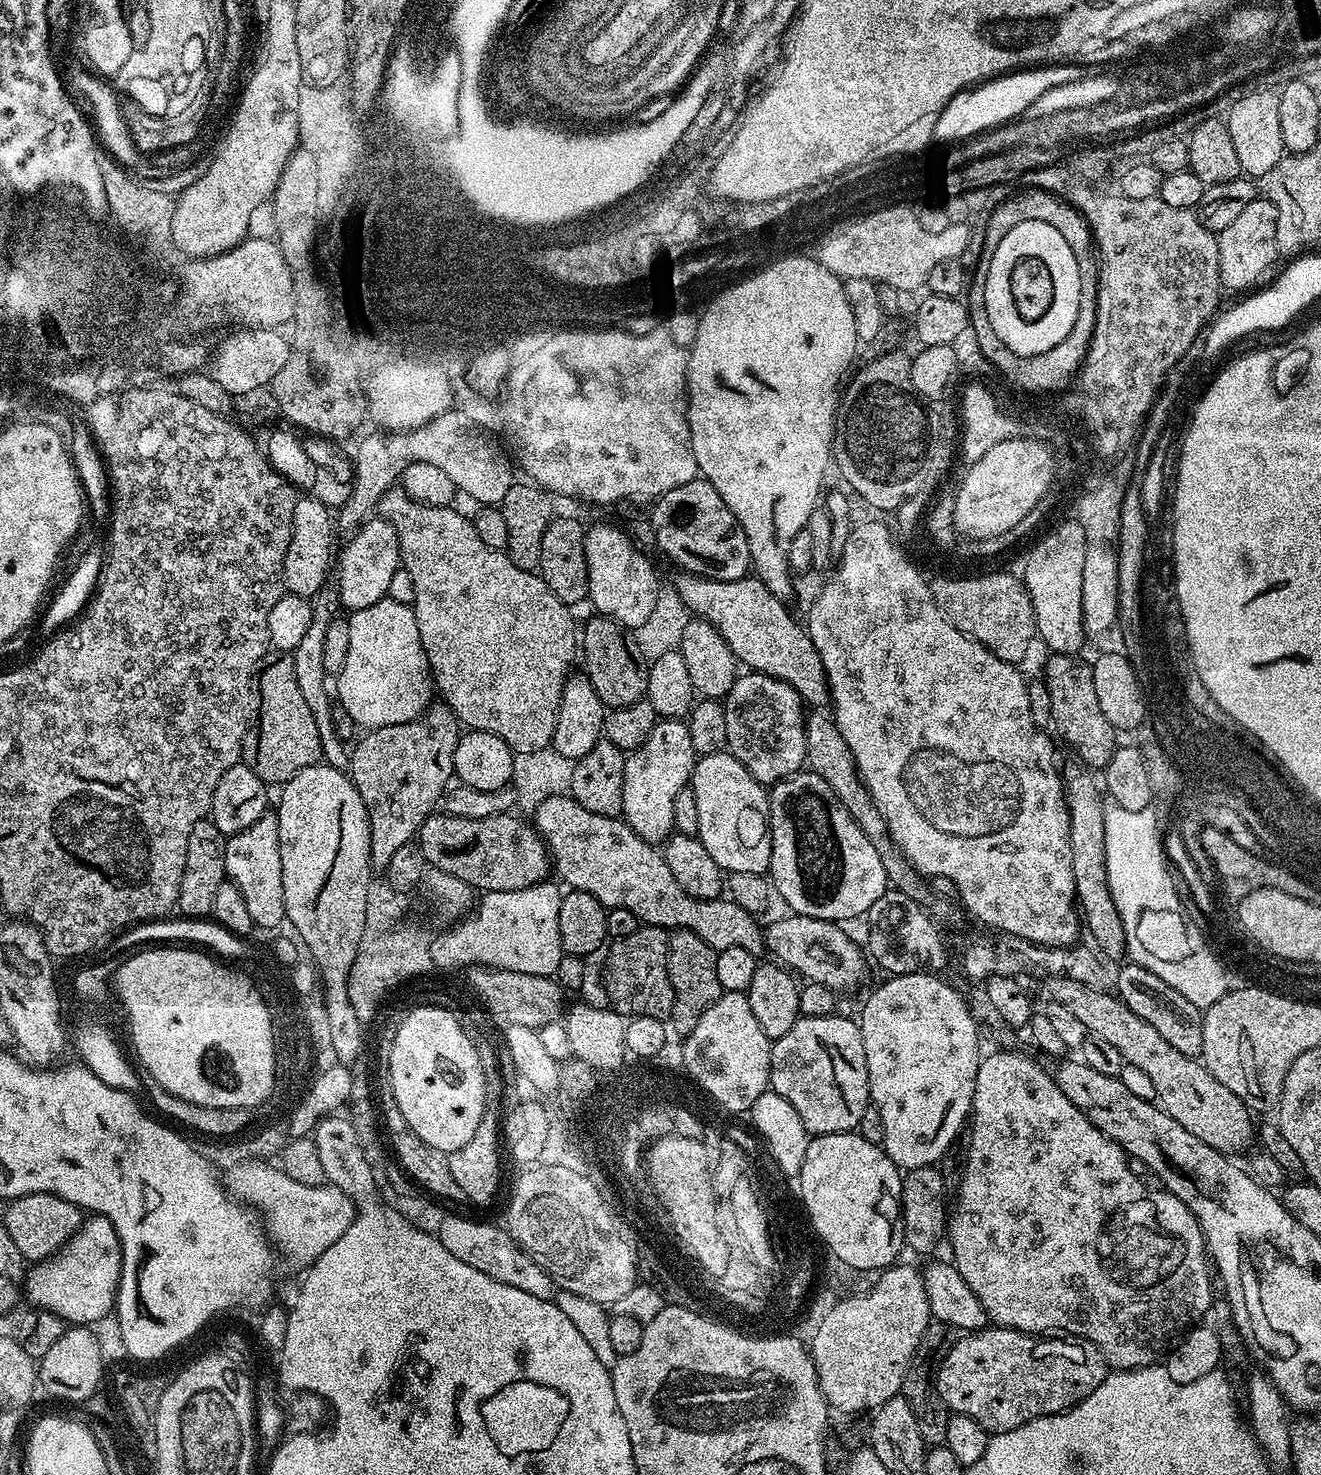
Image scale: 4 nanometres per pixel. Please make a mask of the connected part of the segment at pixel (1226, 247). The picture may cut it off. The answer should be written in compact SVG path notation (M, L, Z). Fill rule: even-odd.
M1258 196L1254 202L1250 202L1238 214L1235 221L1217 235L1217 240L1219 242L1220 280L1221 285L1227 291L1230 289L1248 292L1263 287L1274 280L1276 276L1274 266L1280 260L1277 246L1277 207L1266 196Z

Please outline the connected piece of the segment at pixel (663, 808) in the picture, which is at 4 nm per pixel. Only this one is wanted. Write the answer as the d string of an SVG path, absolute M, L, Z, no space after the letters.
M680 718L657 719L650 738L625 759L622 819L648 844L663 845L673 835L674 798L689 787L697 759L694 742L690 742L690 730Z

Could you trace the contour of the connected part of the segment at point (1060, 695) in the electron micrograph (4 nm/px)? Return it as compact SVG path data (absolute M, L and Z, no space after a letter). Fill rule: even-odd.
M1051 653L1046 662L1044 672L1044 683L1051 694L1051 714L1055 731L1059 731L1061 736L1074 748L1073 752L1089 769L1102 770L1113 756L1113 750L1118 745L1118 735L1116 730L1106 719L1106 714L1099 705L1098 694L1095 693L1094 676L1091 663L1081 659L1081 655L1058 655Z

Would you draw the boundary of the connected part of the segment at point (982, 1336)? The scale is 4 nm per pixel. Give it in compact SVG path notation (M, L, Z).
M985 1326L979 1332L969 1332L964 1337L964 1343L960 1344L956 1351L952 1352L952 1356L948 1358L948 1363L944 1366L944 1370L940 1376L940 1389L944 1392L944 1397L949 1404L955 1405L957 1412L966 1414L970 1418L974 1418L974 1422L978 1422L978 1426L982 1426L989 1434L997 1432L1009 1432L1018 1426L1022 1426L1026 1422L1030 1422L1034 1418L1042 1418L1043 1416L1053 1416L1059 1412L1065 1412L1067 1408L1080 1404L1090 1394L1094 1394L1094 1390L1098 1390L1098 1386L1109 1374L1108 1363L1105 1362L1104 1356L1098 1350L1098 1346L1094 1346L1088 1340L1079 1338L1060 1338L1064 1340L1048 1340L1052 1338L1037 1338L1035 1335L1027 1332L1019 1332L1013 1328L1002 1328L999 1326Z

